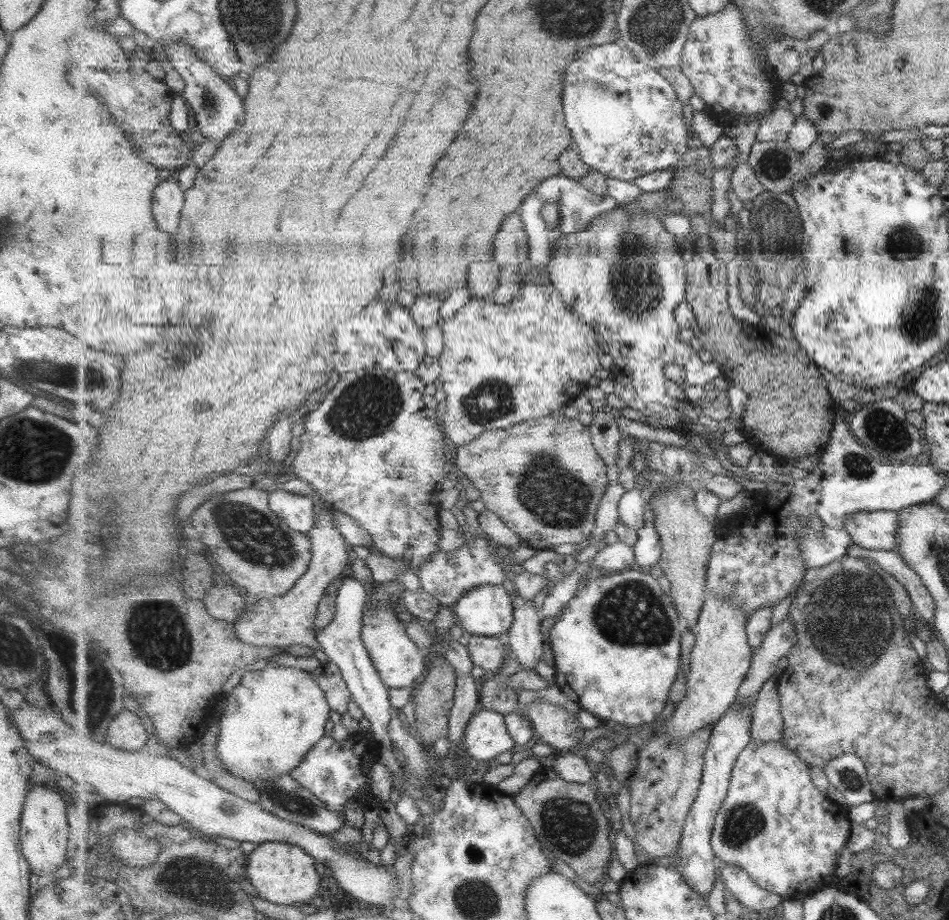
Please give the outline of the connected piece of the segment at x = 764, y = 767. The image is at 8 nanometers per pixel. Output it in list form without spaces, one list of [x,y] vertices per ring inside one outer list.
[[[778,740],[751,741],[736,761],[727,798],[713,828],[715,856],[727,865],[743,868],[764,890],[803,902],[835,880],[835,864],[852,836],[849,808],[825,796],[815,786],[810,766]]]

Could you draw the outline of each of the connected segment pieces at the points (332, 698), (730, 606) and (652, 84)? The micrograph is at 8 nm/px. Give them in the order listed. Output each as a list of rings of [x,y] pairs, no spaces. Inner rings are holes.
[[[325,664],[311,670],[313,678],[322,686],[332,710],[342,714],[347,712],[349,702],[354,700],[346,679],[343,678],[343,670],[333,664]]]
[[[710,596],[702,608],[702,616],[692,631],[696,643],[692,650],[691,670],[685,698],[675,705],[669,722],[660,732],[670,734],[674,740],[686,740],[696,730],[720,722],[723,715],[738,698],[738,692],[750,672],[754,652],[747,634],[747,613],[730,598]]]
[[[622,41],[590,46],[567,66],[565,110],[574,146],[582,159],[605,176],[635,182],[644,174],[677,166],[690,151],[691,128],[685,126],[685,112],[674,86],[654,67],[641,62]]]

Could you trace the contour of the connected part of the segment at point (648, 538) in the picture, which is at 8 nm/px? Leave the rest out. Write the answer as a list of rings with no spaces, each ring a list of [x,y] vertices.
[[[646,501],[646,523],[643,528],[638,530],[638,541],[634,546],[638,568],[641,566],[651,568],[660,563],[663,547],[662,538],[657,526],[654,525],[655,517],[653,507],[650,506],[650,502]]]

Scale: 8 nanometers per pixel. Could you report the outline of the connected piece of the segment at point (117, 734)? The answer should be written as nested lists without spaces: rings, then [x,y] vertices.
[[[123,709],[121,714],[115,716],[108,728],[106,740],[115,748],[127,752],[145,750],[145,744],[153,735],[153,731],[141,724],[137,713]]]

